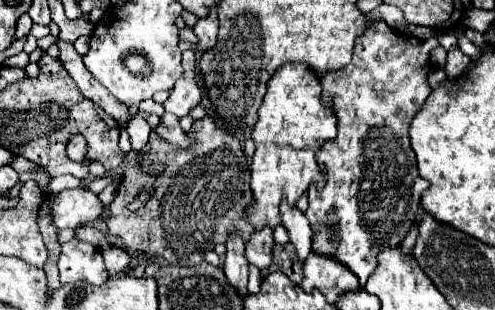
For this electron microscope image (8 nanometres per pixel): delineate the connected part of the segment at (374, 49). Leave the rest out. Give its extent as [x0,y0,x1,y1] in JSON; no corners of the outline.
[305,22,439,288]

